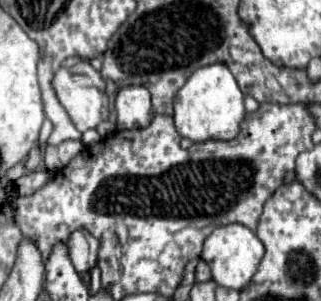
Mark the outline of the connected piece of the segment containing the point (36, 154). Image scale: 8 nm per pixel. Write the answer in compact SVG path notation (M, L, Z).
M35 143L35 147L29 151L29 155L27 155L27 159L25 159L25 169L27 169L27 171L35 171L41 159L43 159L41 147Z

